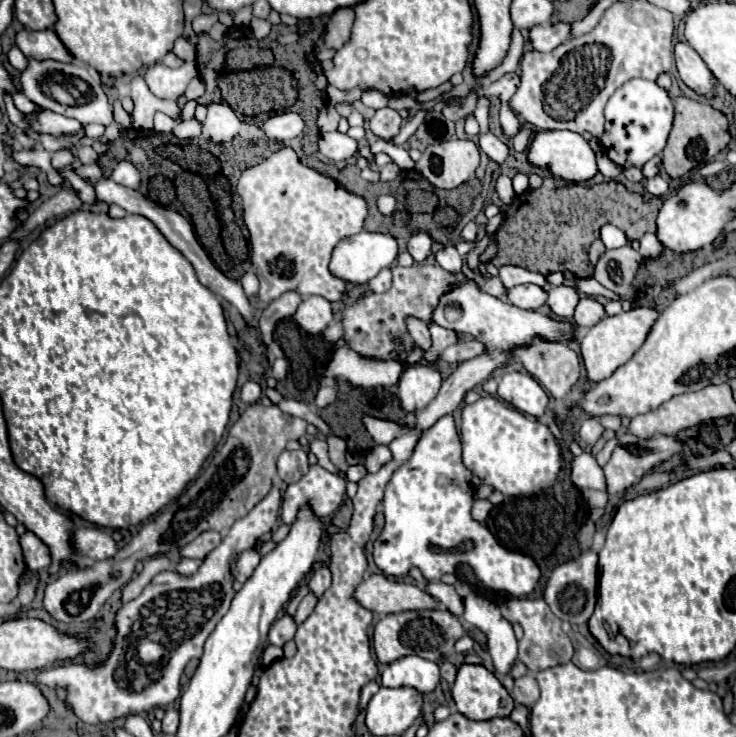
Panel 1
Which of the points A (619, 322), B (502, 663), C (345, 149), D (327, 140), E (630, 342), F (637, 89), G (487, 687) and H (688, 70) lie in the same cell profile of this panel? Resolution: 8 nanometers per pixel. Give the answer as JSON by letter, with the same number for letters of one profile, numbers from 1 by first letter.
{"A":1,"B":2,"C":3,"D":3,"E":1,"F":4,"G":5,"H":6}

